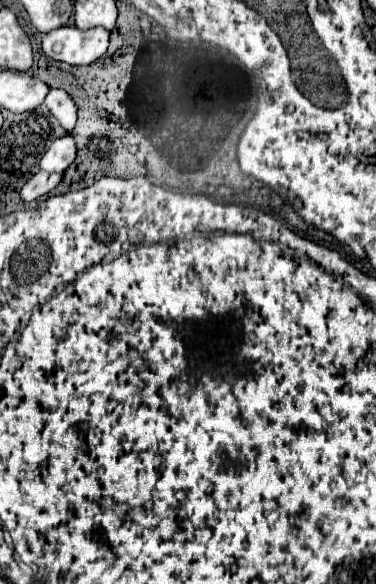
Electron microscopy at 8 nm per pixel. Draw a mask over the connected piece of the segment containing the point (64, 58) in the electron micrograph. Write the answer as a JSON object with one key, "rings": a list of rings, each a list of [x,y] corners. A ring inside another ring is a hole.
{"rings":[[[63,26],[43,34],[41,42],[45,56],[71,66],[87,66],[107,52],[109,32],[101,28],[79,30],[75,26]]]}

